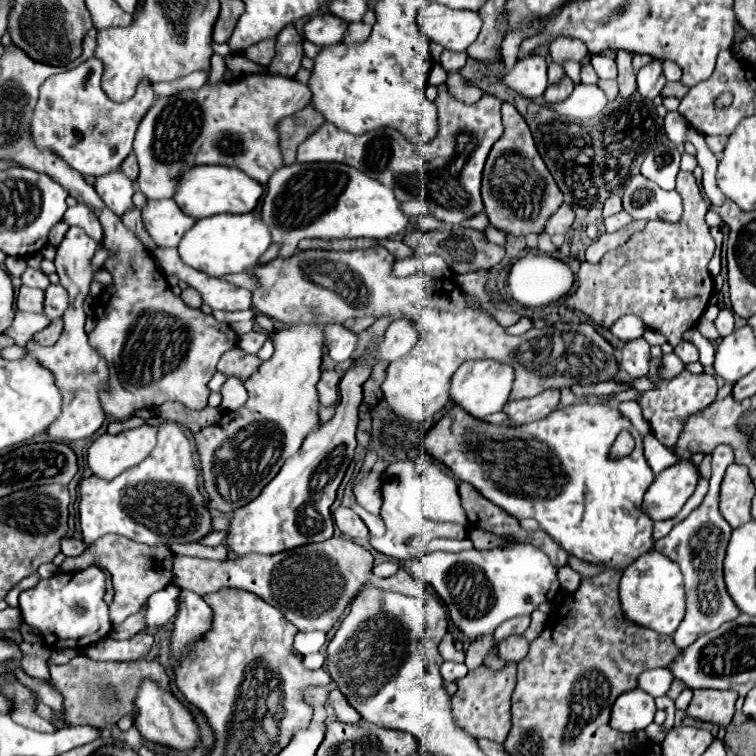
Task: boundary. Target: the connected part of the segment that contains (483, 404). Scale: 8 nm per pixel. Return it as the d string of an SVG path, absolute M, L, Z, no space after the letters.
M468 361L462 363L460 369L452 375L450 379L450 399L456 407L464 409L466 413L470 413L476 419L484 419L492 413L498 413L504 403L510 397L510 389L512 389L512 379L514 379L514 369L506 363L496 363L496 361Z

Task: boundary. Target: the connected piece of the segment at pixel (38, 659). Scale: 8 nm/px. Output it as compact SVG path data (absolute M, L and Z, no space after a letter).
M22 641L20 651L22 651L22 659L20 659L22 669L34 679L50 681L50 673L48 673L48 667L46 667L46 661L50 657L50 649L44 643Z

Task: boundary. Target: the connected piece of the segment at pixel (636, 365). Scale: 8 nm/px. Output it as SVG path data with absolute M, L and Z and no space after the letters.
M644 337L624 343L620 365L632 377L644 377L648 373L648 363L650 363L650 345Z

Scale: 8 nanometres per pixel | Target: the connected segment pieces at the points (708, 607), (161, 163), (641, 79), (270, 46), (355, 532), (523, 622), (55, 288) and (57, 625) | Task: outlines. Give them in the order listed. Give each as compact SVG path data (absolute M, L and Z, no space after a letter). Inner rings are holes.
M720 445L712 451L712 477L710 477L710 489L704 497L704 501L680 523L672 527L672 531L656 541L656 551L676 561L684 573L686 583L686 617L680 623L680 627L674 633L674 643L678 649L686 649L692 645L700 635L710 633L718 629L720 625L736 619L740 611L736 611L736 605L732 603L722 577L722 561L726 553L726 545L730 539L730 525L718 511L718 495L720 495L720 483L724 477L726 467L732 463L732 447Z
M244 75L238 77L232 85L220 83L216 87L202 87L198 91L186 91L172 97L160 97L156 107L148 111L142 119L136 139L134 139L134 153L138 157L140 175L138 187L148 199L168 199L174 195L178 179L182 173L192 169L194 165L228 165L244 171L258 183L266 185L270 175L282 167L282 155L278 147L278 131L276 125L280 119L294 115L296 111L304 109L310 103L310 89L308 85L282 75Z
M654 59L648 65L644 65L638 71L638 93L644 99L654 99L656 95L660 95L660 91L666 85L666 77L662 73L662 61Z
M268 39L268 41L260 41L256 47L248 47L246 51L242 51L242 55L266 67L272 61L272 51L274 51L274 39Z
M338 507L334 511L334 523L338 525L338 529L346 535L346 537L370 537L368 527L364 525L364 521L348 507Z
M528 615L508 619L494 631L494 639L496 639L496 643L500 643L502 639L506 639L510 635L522 635L528 629L528 625L530 625L530 617Z
M50 285L44 291L44 315L48 319L58 319L68 307L68 293L62 285Z
M90 565L88 569L76 573L60 573L50 579L42 579L36 587L20 593L22 619L30 627L38 629L44 637L44 643L54 651L68 647L84 647L108 637L110 633L110 617L108 605L104 603L104 593L106 575L98 565ZM78 609L84 609L84 613L78 613ZM52 635L60 641L84 639L86 643L52 643Z

